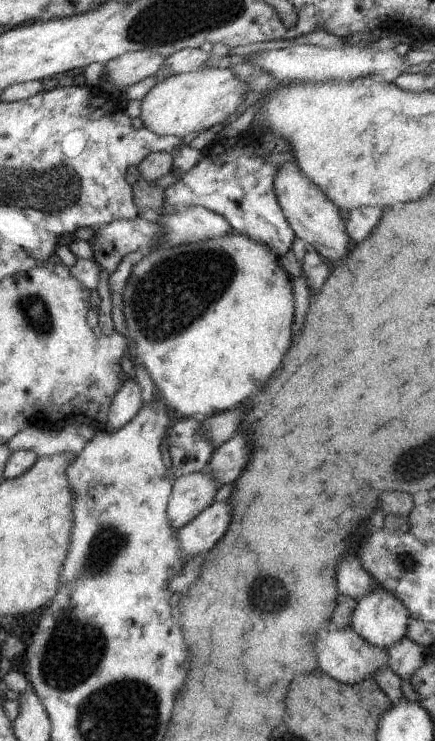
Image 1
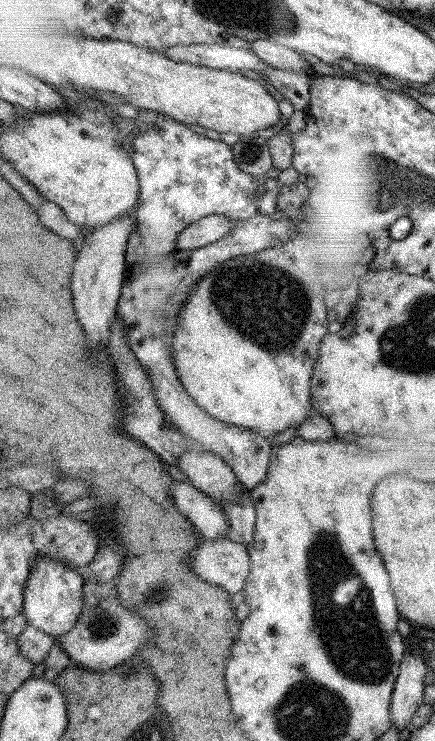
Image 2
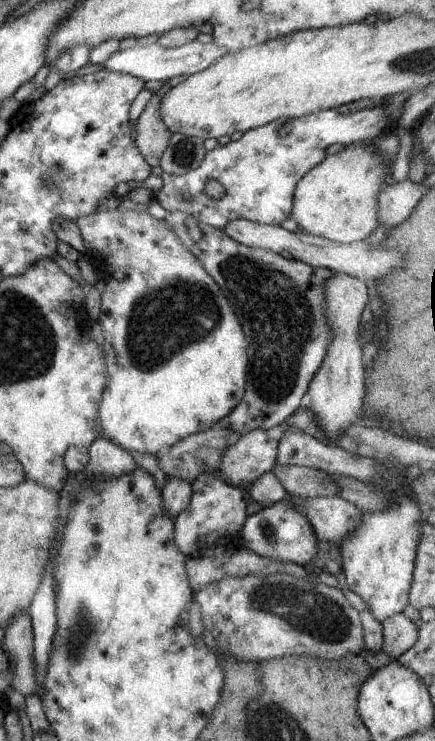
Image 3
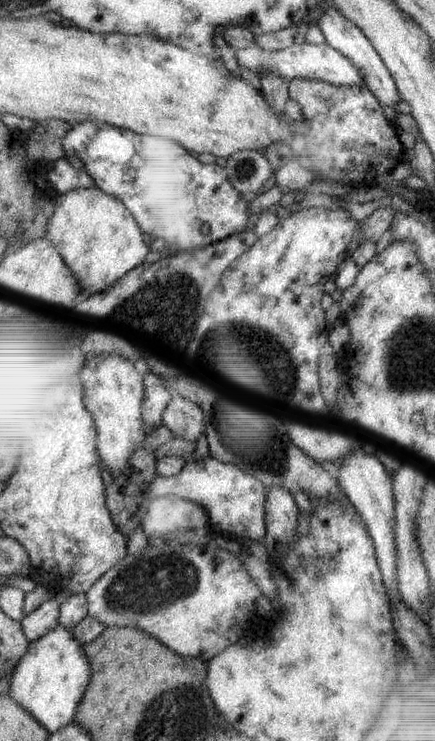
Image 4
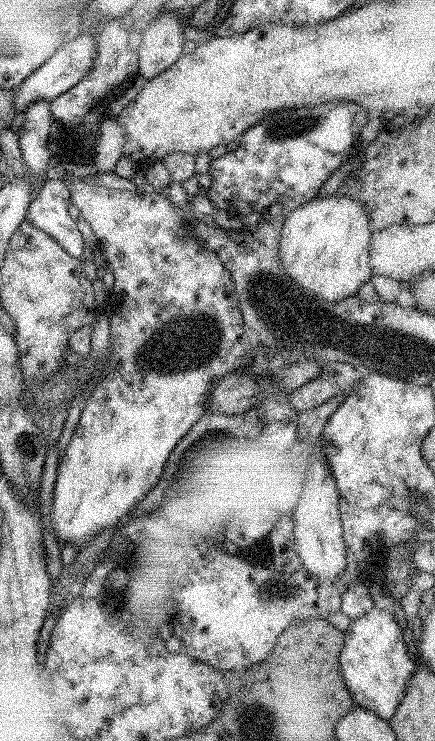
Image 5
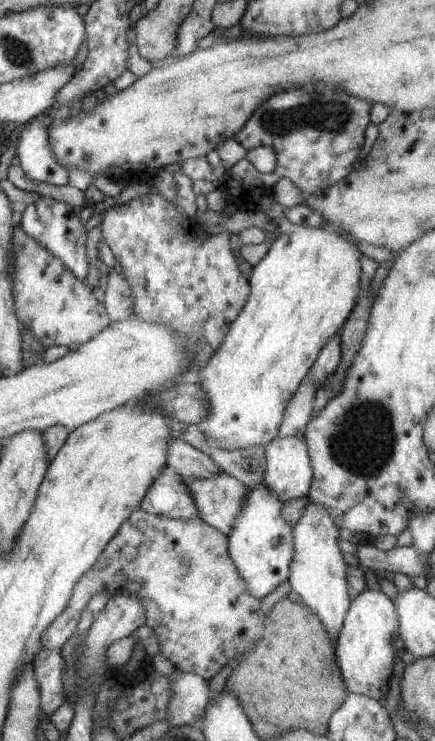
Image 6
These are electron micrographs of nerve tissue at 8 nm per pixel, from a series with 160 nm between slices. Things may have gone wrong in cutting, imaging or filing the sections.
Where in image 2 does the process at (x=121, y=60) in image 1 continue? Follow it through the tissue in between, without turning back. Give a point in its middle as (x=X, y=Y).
(x=274, y=56)

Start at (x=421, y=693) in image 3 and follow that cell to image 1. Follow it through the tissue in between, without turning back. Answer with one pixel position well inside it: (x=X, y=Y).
(x=406, y=738)

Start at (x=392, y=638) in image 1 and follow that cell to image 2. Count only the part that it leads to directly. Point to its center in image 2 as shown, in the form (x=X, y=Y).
(x=52, y=600)

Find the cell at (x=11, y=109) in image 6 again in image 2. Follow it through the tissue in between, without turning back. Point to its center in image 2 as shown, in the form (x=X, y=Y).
(x=224, y=58)

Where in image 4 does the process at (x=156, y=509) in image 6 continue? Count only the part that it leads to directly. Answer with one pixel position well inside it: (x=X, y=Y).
(x=236, y=503)

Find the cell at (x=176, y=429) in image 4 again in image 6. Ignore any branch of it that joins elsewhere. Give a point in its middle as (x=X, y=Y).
(x=300, y=409)

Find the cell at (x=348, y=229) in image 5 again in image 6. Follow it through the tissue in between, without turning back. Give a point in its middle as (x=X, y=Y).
(x=305, y=289)

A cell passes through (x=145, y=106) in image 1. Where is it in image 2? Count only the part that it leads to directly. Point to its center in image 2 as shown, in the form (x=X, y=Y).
(x=217, y=99)

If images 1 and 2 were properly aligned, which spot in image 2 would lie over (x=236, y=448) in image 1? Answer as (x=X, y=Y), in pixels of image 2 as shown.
(x=198, y=448)

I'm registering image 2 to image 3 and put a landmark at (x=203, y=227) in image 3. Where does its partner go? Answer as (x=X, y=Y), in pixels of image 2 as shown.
(x=231, y=227)

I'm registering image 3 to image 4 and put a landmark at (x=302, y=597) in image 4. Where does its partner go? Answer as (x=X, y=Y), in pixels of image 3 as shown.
(x=138, y=610)

